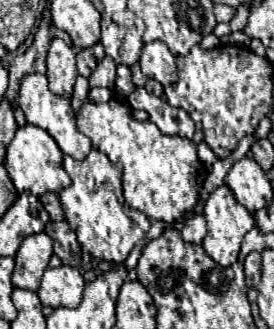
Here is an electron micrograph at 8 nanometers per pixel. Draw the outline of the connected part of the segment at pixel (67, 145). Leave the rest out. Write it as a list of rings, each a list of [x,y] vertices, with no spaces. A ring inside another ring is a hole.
[[[27,74],[23,80],[21,80],[21,88],[19,88],[19,100],[17,100],[19,108],[25,112],[25,118],[29,124],[35,124],[43,130],[47,130],[55,142],[59,144],[61,152],[63,154],[69,154],[77,160],[83,160],[89,150],[91,150],[91,140],[81,134],[77,130],[77,124],[75,124],[75,110],[71,106],[71,96],[57,96],[53,94],[49,88],[47,88],[47,78],[45,74]]]

